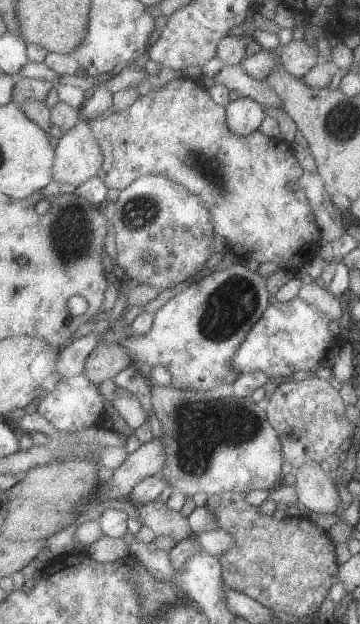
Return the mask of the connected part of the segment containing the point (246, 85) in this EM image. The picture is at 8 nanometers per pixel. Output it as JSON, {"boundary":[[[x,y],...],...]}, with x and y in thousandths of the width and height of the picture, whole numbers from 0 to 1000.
{"boundary":[[[622,104],[586,128],[597,133],[614,133],[633,141],[633,146],[653,144],[667,155],[686,155],[717,163],[733,171],[789,173],[778,154],[742,135],[739,128],[714,128],[692,122],[672,106]]]}

